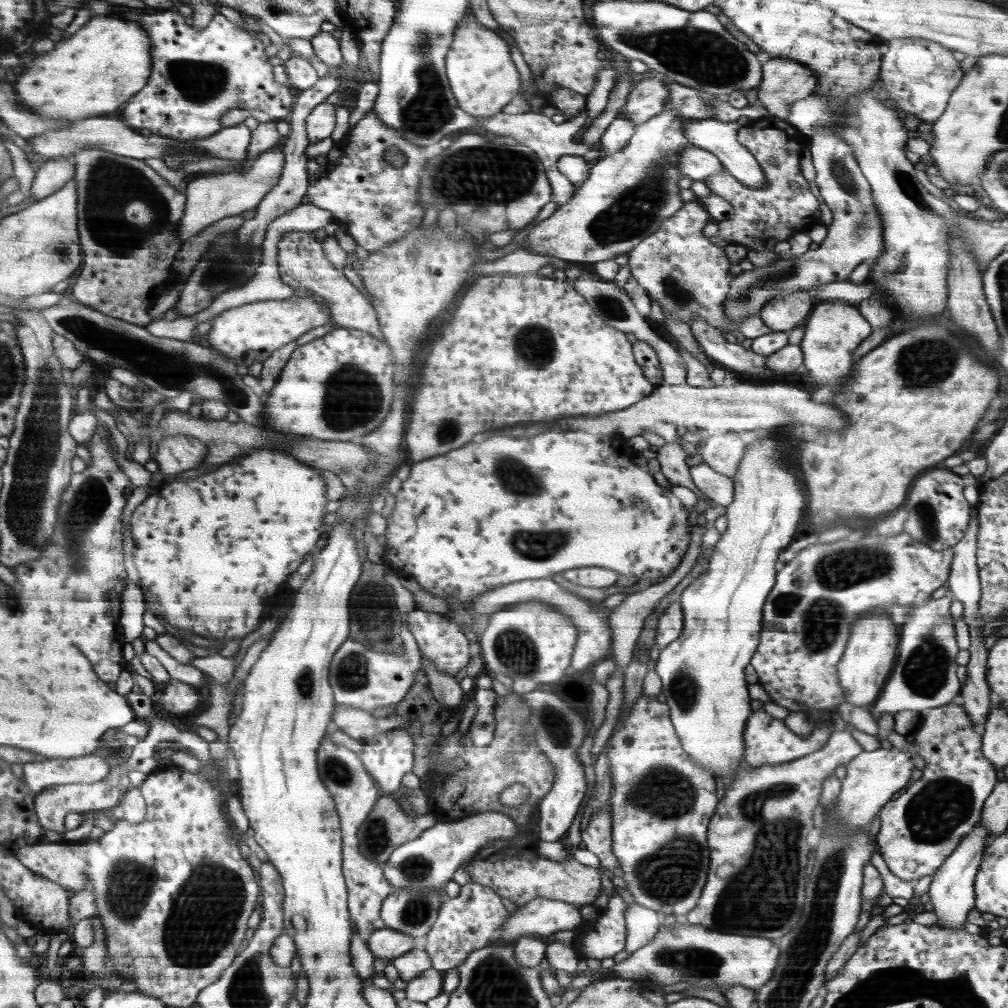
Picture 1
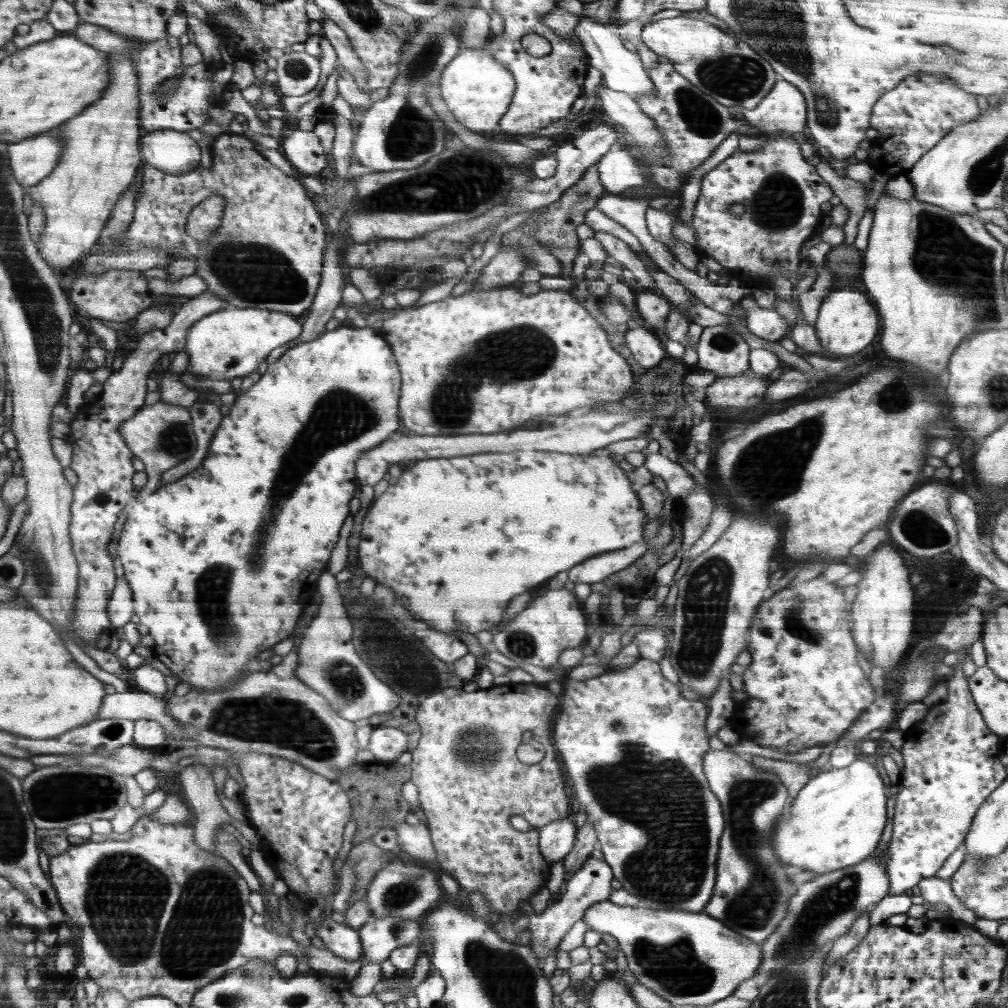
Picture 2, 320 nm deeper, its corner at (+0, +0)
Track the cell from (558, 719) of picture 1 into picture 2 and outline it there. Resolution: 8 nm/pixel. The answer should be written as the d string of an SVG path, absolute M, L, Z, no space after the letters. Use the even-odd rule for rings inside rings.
M570 817L560 818L543 827L539 834L539 851L549 864L563 861L578 838Z

